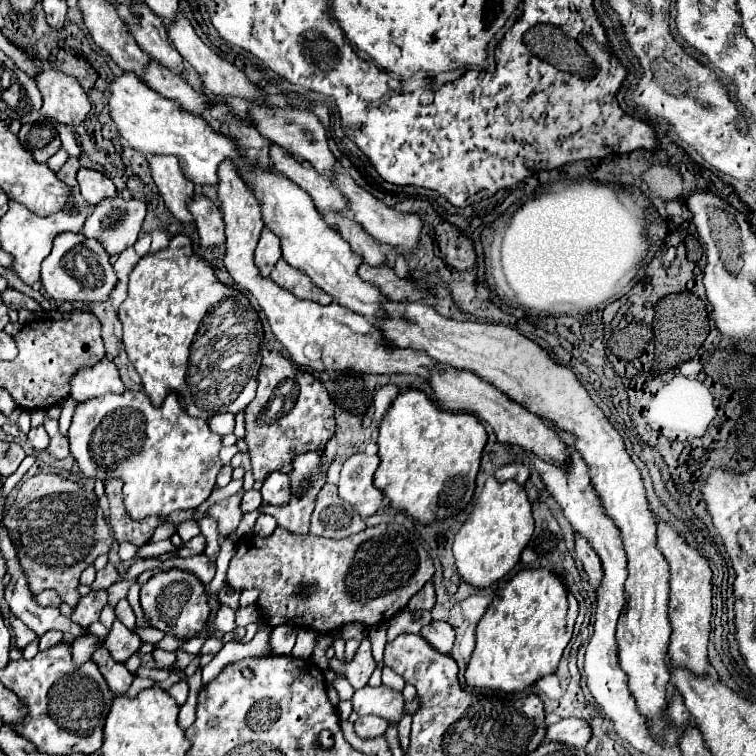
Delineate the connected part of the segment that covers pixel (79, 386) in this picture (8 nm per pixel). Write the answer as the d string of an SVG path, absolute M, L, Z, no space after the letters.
M103 358L91 368L79 370L71 378L71 396L77 402L87 402L91 398L99 398L105 394L123 394L123 392L125 386L119 378L119 370L107 358Z

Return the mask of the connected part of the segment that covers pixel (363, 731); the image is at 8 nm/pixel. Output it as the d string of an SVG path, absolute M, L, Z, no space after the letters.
M359 716L355 722L355 732L359 738L375 738L383 736L389 722L379 716Z

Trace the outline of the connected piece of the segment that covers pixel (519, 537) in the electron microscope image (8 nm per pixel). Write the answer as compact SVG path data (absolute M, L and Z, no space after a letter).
M491 476L485 482L475 510L455 534L453 556L461 578L475 588L489 588L493 582L509 574L519 562L523 548L533 536L533 528L535 520L531 516L531 504L525 490L513 480L501 484Z

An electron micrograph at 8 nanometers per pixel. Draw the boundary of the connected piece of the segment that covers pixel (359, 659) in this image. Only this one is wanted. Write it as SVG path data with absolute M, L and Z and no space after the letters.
M365 636L361 640L361 646L359 646L359 650L357 650L357 654L355 654L355 658L351 662L344 663L333 657L329 660L329 665L330 669L336 672L343 672L345 678L353 684L355 690L363 688L369 682L369 678L371 678L371 674L373 674L373 670L377 666L375 660L373 660L373 654L371 654L369 636Z

